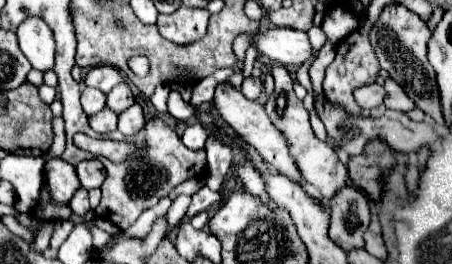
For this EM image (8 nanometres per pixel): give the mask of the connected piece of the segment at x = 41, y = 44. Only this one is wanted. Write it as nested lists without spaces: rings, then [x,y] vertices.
[[[38,16],[26,18],[16,30],[18,44],[24,56],[30,60],[32,68],[36,70],[50,70],[54,66],[54,38],[50,26],[42,22]]]

